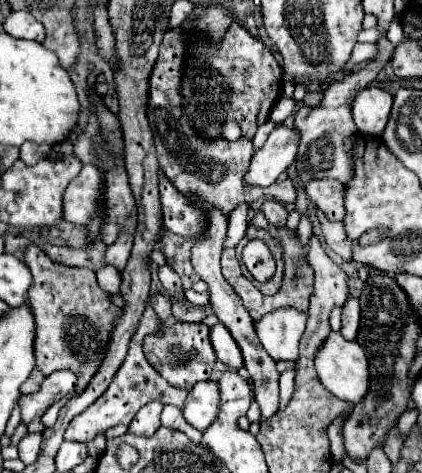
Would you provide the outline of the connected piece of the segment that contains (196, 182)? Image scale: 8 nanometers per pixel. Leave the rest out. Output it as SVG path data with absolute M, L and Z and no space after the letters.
M171 29L165 33L159 49L159 59L157 65L153 65L153 73L149 77L149 105L147 105L147 117L149 125L153 129L155 137L155 147L157 147L157 159L159 167L167 175L167 179L187 197L199 197L215 207L219 207L225 215L241 203L247 201L251 203L257 197L272 196L282 203L293 203L296 199L296 188L290 178L282 182L275 182L269 187L253 187L241 183L241 177L249 171L249 161L253 157L253 147L249 139L239 139L235 143L229 141L203 141L197 137L197 133L191 129L187 117L181 111L181 95L179 95L179 85L181 85L181 67L185 59L185 41L181 41L181 31Z

